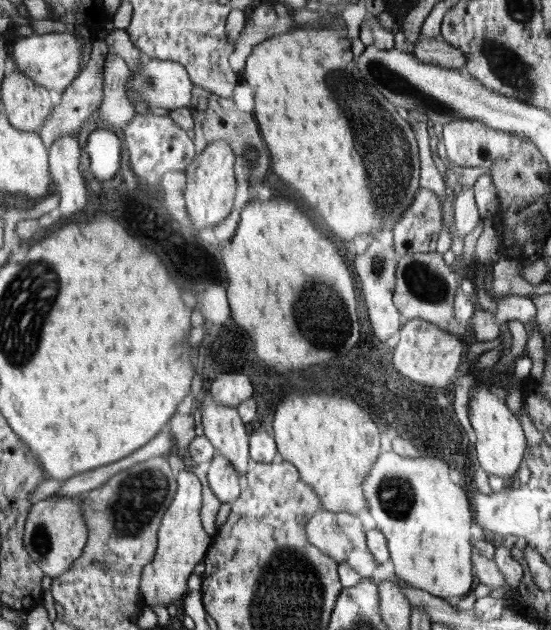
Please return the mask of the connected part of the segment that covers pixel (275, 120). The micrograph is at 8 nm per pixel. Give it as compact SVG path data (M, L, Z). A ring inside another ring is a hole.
M311 27L305 29L291 30L286 33L275 34L271 39L259 43L253 47L249 59L247 59L247 69L245 69L245 79L249 85L255 89L255 117L261 129L261 135L271 151L271 169L279 177L301 195L305 203L309 203L323 221L329 225L329 229L339 235L345 241L351 241L359 235L372 235L376 231L383 231L384 228L392 229L399 218L408 210L413 198L420 188L420 154L418 153L418 141L413 133L410 123L399 116L396 108L389 103L383 94L371 85L365 77L360 74L359 68L353 63L353 52L348 38L340 31Z

